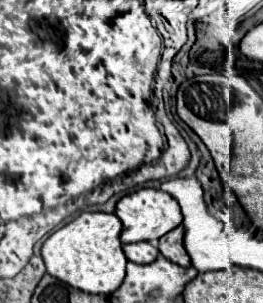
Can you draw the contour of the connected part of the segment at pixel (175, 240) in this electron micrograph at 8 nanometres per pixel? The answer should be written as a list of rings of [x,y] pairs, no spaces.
[[[183,226],[173,228],[159,240],[159,252],[179,266],[191,266],[191,258],[183,248]]]

